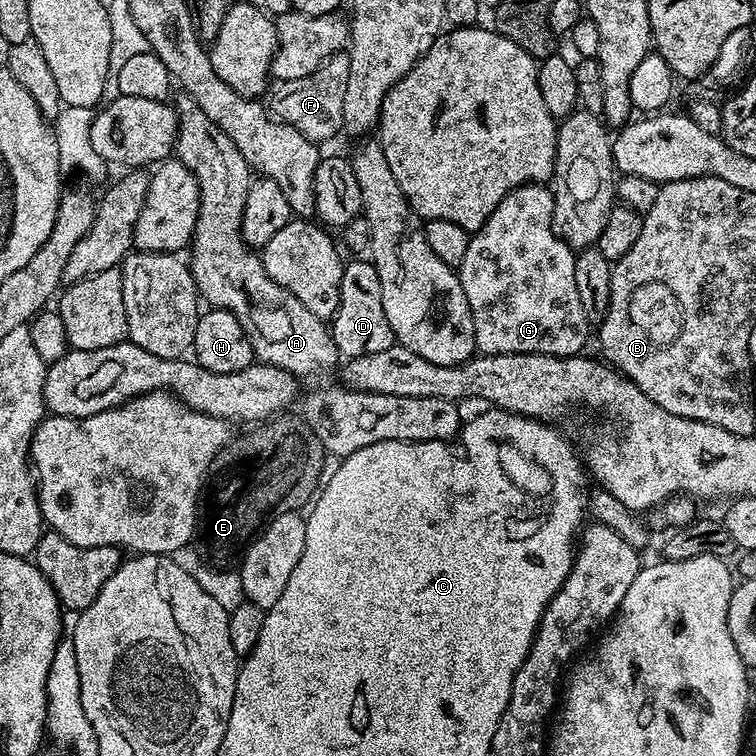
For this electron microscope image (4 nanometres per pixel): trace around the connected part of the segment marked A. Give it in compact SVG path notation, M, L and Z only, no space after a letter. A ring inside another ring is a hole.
M186 95L179 99L174 104L180 118L174 156L196 175L200 191L196 229L190 245L190 267L199 299L205 305L224 308L238 318L252 347L252 355L259 363L278 366L297 378L312 376L327 368L335 369L338 353L329 325L310 314L290 290L278 286L278 282L266 274L263 259L242 238L242 206L246 206L246 194L253 182L246 158L242 158L238 146L202 114L198 102Z

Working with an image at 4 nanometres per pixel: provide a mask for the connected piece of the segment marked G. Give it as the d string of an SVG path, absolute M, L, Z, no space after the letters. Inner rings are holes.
M524 184L504 196L488 221L469 239L466 258L458 265L458 273L473 315L477 353L578 356L585 351L590 321L583 312L574 284L577 253L552 228L553 210L551 187Z

